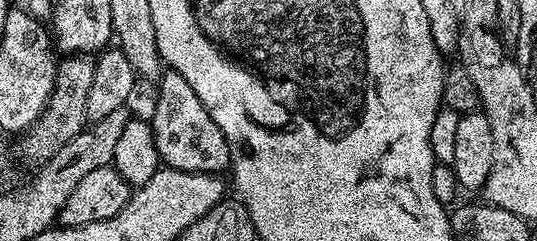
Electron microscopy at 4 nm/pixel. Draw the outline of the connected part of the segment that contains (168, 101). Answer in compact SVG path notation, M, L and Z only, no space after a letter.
M167 69L159 85L159 100L155 103L155 112L149 115L149 122L160 160L173 169L193 173L218 175L226 172L231 166L231 154L225 133L217 129L217 121L209 117L205 105L201 105L201 97L193 93L189 81L185 81L181 73Z

